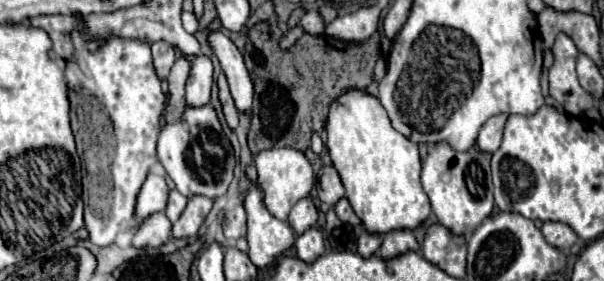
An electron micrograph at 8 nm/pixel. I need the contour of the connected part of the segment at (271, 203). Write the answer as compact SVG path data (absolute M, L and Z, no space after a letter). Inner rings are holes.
M266 149L260 151L254 157L254 165L258 171L258 187L264 193L264 205L270 211L270 215L274 215L280 221L286 221L292 205L296 201L300 201L302 197L308 197L310 189L314 187L314 171L310 161L306 159L304 153L296 151L296 149Z

